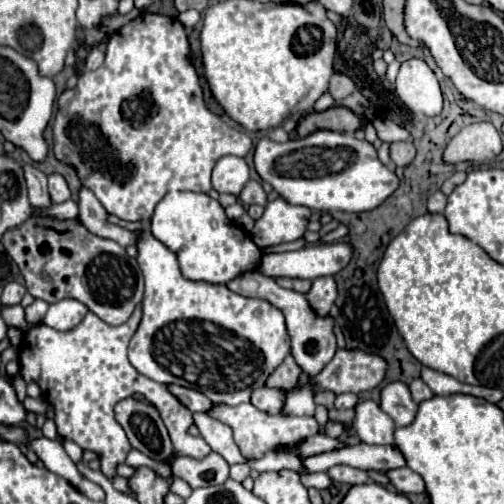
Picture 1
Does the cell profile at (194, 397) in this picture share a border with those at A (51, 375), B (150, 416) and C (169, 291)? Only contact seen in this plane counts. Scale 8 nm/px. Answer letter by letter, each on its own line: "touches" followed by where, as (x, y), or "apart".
A: touches (177, 398)
B: apart
C: touches (192, 389)

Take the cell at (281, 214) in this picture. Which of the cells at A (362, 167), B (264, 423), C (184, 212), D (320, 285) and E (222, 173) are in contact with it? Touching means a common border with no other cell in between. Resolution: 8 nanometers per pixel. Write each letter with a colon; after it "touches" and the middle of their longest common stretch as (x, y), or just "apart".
A: touches (296, 204)
B: apart
C: touches (255, 242)
D: apart
E: apart

